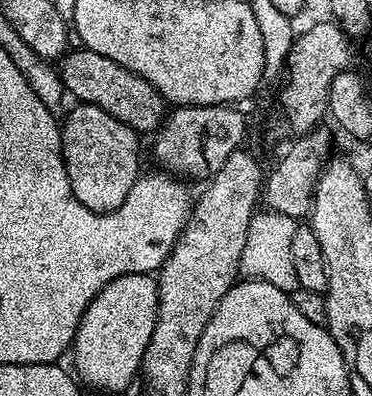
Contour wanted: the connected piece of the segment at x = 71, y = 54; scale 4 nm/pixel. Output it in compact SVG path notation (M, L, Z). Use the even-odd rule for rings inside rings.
M85 47L69 50L58 72L65 92L77 102L98 105L137 133L155 132L166 117L166 101L142 76Z

